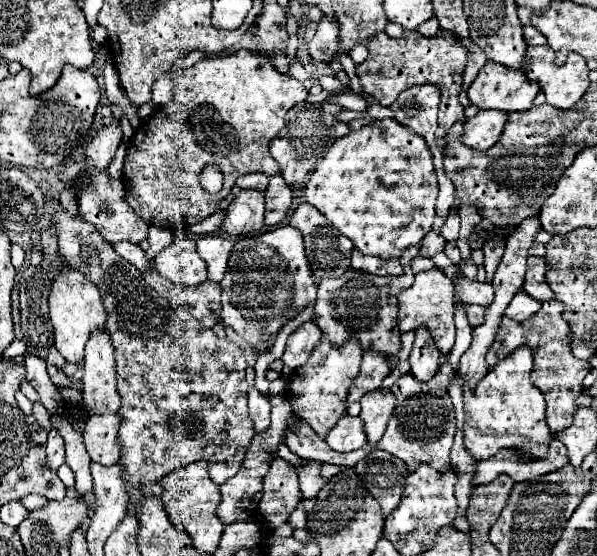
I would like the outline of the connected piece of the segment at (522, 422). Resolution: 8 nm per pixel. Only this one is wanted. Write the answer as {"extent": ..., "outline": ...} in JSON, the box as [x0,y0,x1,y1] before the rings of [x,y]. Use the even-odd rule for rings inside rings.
{"extent":[464,346,550,458],"outline":[[[518,346],[508,358],[500,360],[472,390],[464,386],[464,446],[476,458],[492,458],[500,448],[518,448],[530,458],[546,456],[550,428],[546,424],[546,402],[542,392],[532,384],[534,350]]]}

